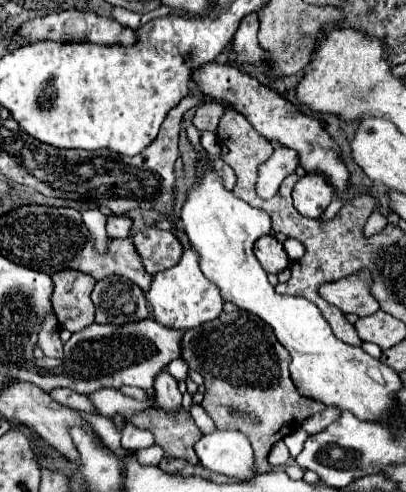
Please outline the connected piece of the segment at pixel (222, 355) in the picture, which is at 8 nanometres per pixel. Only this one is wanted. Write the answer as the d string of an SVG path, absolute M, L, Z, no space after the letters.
M243 309L225 317L225 321L221 315L213 319L213 323L205 323L201 329L187 329L181 337L181 359L189 369L203 375L205 399L201 405L213 417L217 429L237 429L245 433L259 463L257 474L269 473L269 449L299 429L305 419L321 413L325 405L299 395L289 377L291 355L265 321Z

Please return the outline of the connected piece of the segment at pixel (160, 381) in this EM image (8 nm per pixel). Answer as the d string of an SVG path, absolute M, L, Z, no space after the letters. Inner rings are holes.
M167 367L163 373L159 373L153 387L155 387L155 399L159 401L161 409L175 413L181 407L181 391L177 389L177 379L167 371Z

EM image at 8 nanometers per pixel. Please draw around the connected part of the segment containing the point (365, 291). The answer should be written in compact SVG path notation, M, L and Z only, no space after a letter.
M363 271L321 285L319 295L325 301L341 307L343 313L355 313L357 317L367 317L379 311L377 301L369 293L369 285L371 285L369 273Z

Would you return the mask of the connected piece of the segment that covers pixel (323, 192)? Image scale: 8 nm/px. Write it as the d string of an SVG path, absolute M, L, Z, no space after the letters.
M307 173L301 177L293 189L295 209L311 219L321 217L323 209L331 203L335 195L333 185L321 173Z

